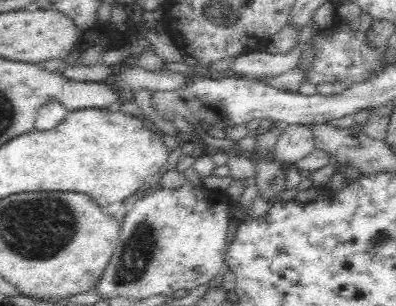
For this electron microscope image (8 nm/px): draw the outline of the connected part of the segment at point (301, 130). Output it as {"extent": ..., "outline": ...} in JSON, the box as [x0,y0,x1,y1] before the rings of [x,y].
{"extent":[272,124,315,166],"outline":[[[309,124],[285,125],[282,133],[274,144],[272,158],[282,165],[292,166],[315,148],[315,139]]]}

